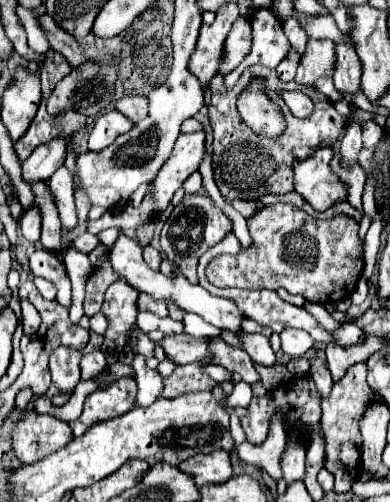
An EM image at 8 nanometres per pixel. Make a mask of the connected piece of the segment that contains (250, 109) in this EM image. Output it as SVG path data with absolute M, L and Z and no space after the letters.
M255 81L249 85L245 93L237 99L237 109L243 117L243 121L253 127L259 135L265 135L267 138L279 137L283 133L283 113L275 103L263 95L263 83Z

